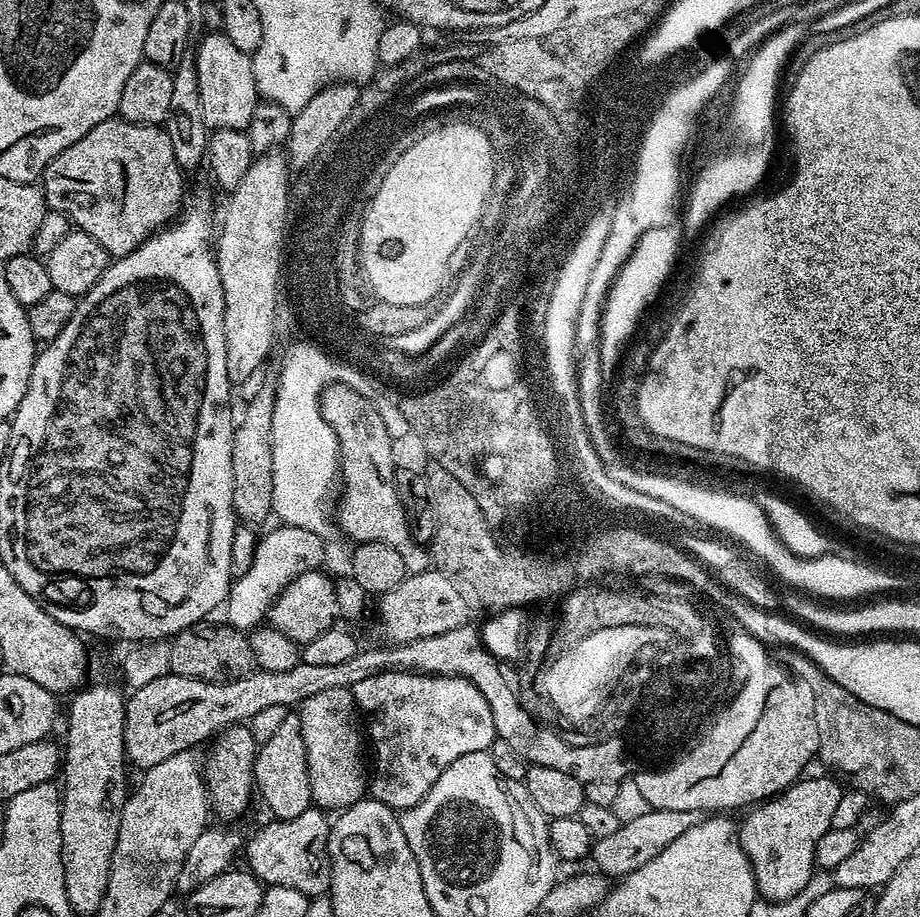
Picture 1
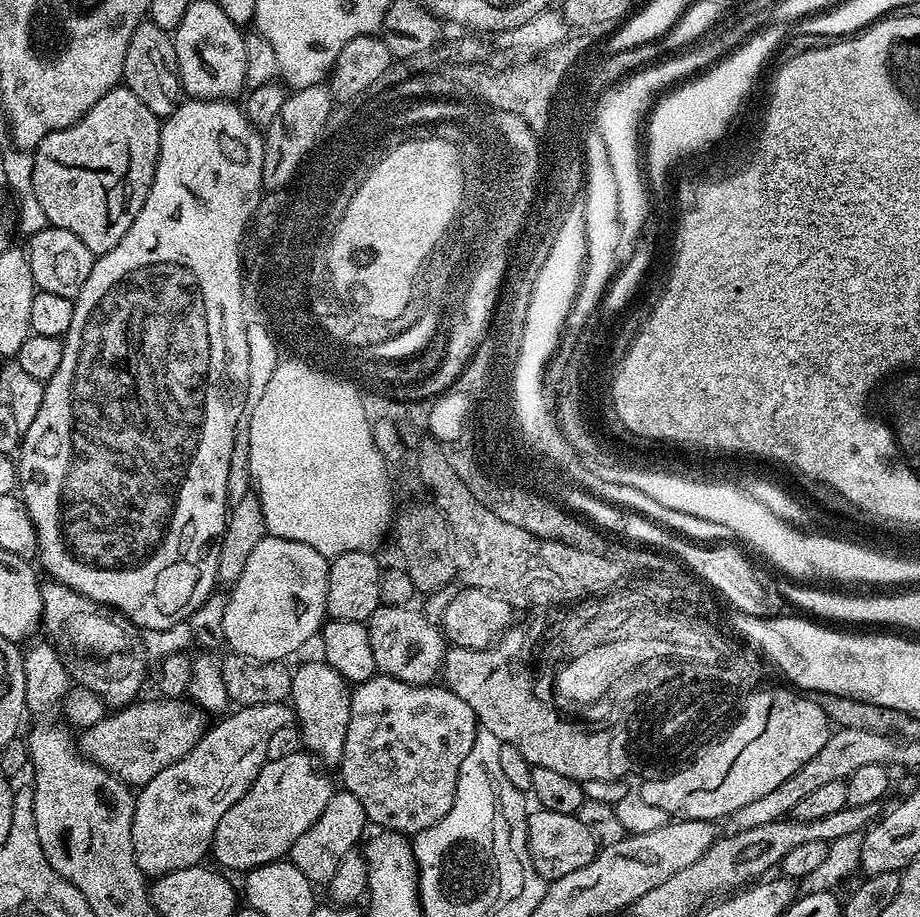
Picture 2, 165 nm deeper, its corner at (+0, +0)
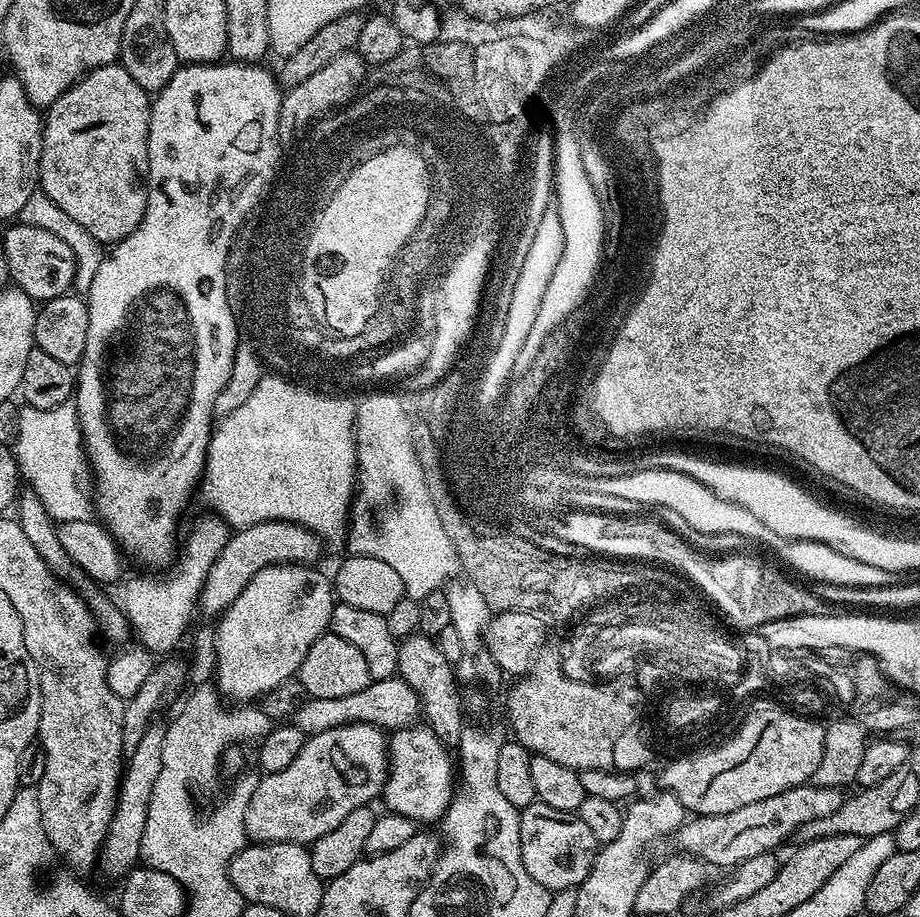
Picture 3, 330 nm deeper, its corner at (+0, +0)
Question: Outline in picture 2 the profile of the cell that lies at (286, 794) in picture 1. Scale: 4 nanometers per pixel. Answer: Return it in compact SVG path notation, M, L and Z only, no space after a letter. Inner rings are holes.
M322 658L295 665L290 695L294 720L300 729L301 745L321 765L330 763L336 766L340 763L342 746L346 742L346 726L350 722L351 701L352 688L348 681Z

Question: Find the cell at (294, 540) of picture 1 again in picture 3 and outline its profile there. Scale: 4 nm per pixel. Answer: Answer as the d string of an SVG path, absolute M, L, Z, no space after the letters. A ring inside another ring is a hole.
M275 564L266 570L262 570L254 576L252 581L246 586L246 590L242 590L242 594L238 594L238 598L234 598L234 602L219 617L216 627L216 648L217 648L217 666L214 677L214 684L217 689L229 701L232 702L256 702L268 693L276 690L280 685L285 684L287 680L293 679L299 673L302 666L302 658L306 658L306 650L310 650L310 646L314 646L314 642L323 632L329 631L328 623L330 622L330 614L332 613L332 605L334 603L334 584L324 572L319 572L319 567L309 566L306 564Z

